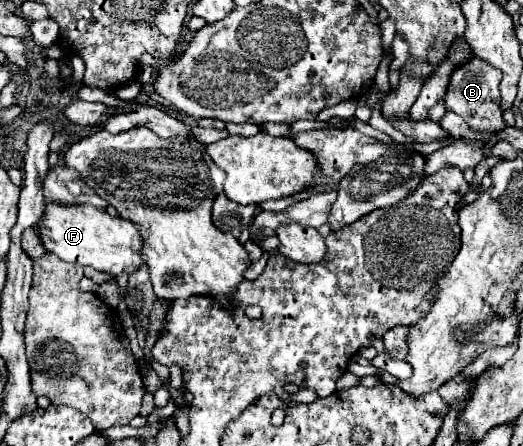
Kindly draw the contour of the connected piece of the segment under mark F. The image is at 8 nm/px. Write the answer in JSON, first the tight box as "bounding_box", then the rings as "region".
{"bounding_box":[40,202,144,276],"region":[[[46,202],[44,218],[40,224],[40,238],[46,250],[56,254],[60,260],[80,266],[92,266],[112,276],[132,274],[144,264],[144,238],[140,230],[132,222],[124,218],[112,218],[110,214],[96,210],[94,206],[62,206]]]}

